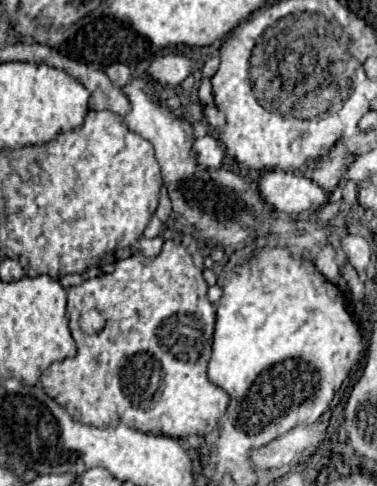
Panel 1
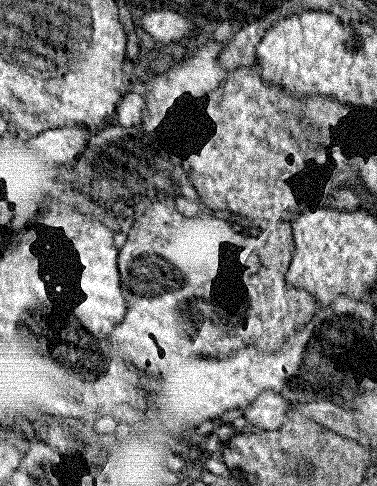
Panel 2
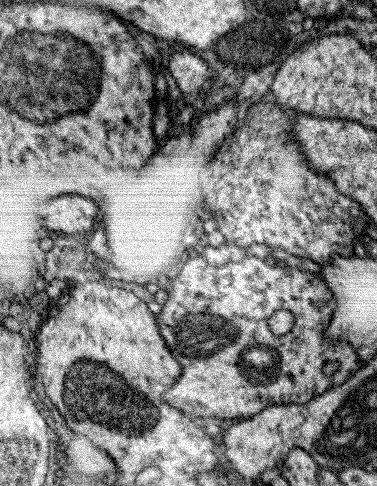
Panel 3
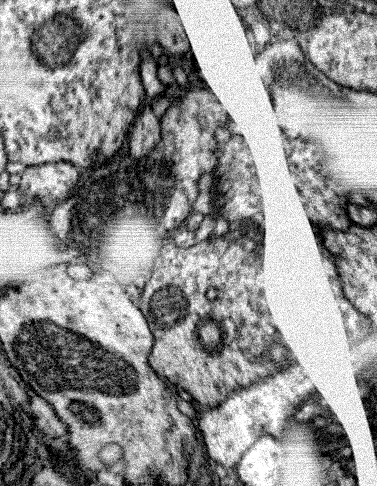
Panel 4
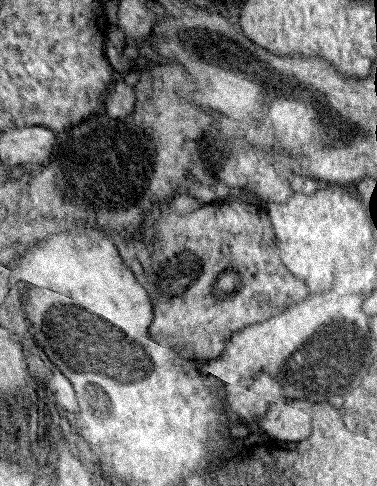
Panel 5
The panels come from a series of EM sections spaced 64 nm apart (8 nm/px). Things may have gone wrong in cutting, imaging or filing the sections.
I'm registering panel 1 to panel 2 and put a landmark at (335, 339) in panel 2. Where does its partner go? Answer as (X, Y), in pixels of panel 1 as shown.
(22, 415)

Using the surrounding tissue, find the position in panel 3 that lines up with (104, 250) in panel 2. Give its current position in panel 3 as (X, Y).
(139, 315)

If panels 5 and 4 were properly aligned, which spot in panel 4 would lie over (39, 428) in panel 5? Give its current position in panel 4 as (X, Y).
(14, 454)

